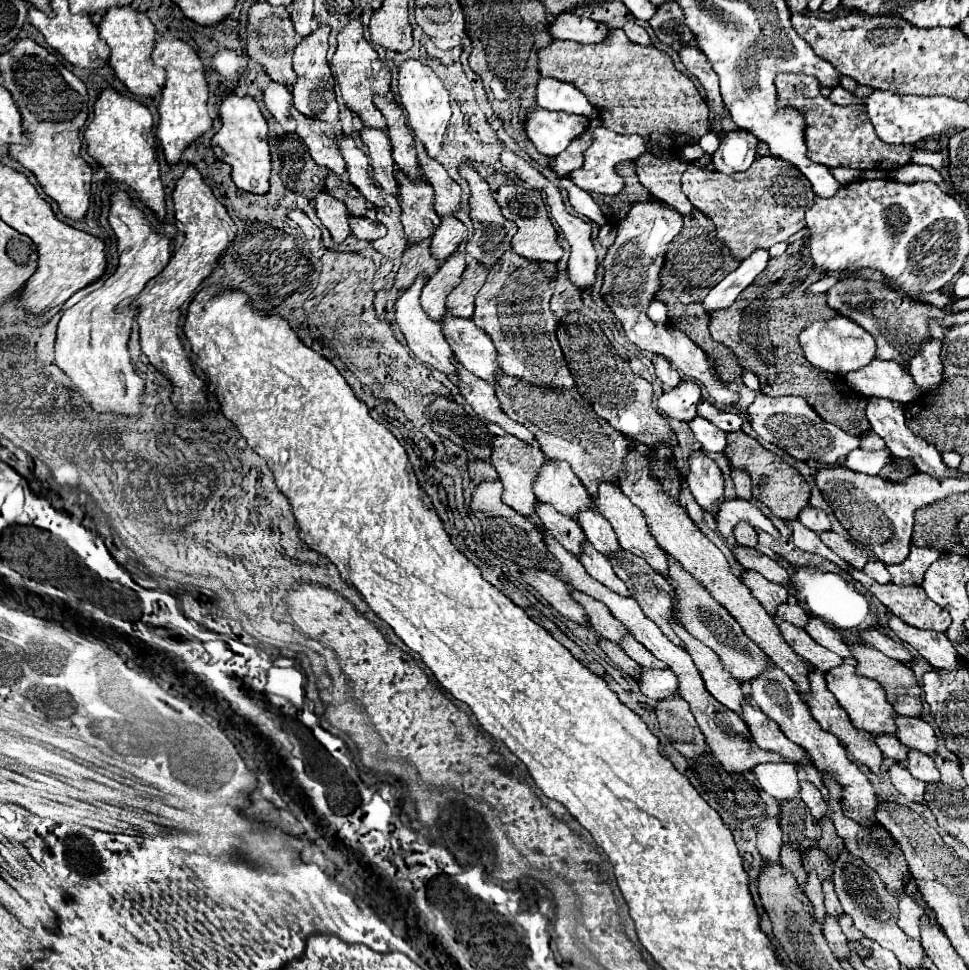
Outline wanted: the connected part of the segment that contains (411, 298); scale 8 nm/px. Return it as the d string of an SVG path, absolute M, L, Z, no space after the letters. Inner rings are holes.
M420 274L420 276L414 280L414 284L412 284L408 290L404 290L404 292L400 294L400 298L398 298L396 304L394 304L394 310L396 310L396 316L394 316L394 318L396 318L396 324L398 324L398 328L402 330L406 342L408 342L410 352L412 352L420 362L424 362L424 364L428 364L428 366L432 366L432 368L444 372L450 380L456 380L456 378L452 378L452 360L454 360L454 354L452 354L452 350L450 350L446 338L442 336L440 324L436 324L436 322L422 310L422 306L420 306L420 292L422 292L424 284L426 284L426 278L424 278L424 274Z

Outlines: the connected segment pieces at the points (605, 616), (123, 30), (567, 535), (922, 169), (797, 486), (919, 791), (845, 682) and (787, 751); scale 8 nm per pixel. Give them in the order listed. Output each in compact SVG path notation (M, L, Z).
M570 588L570 596L584 608L584 612L586 612L586 616L590 620L590 626L602 638L618 642L622 638L622 634L628 634L628 630L624 630L624 626L620 626L620 622L616 622L612 618L610 610L602 602L598 602L598 600L594 600L594 598L590 598L590 596L574 590L574 588Z
M130 6L112 8L108 14L104 14L100 24L100 38L110 46L110 66L114 68L114 74L118 80L136 96L140 98L156 98L162 94L164 88L164 70L152 66L152 50L156 42L156 28L146 18L146 14L132 10Z
M536 502L536 514L540 516L540 520L544 522L544 528L572 554L580 552L580 546L584 540L584 532L580 530L578 522L570 516L560 514L558 510L554 510L552 506L544 504L544 502Z
M910 162L908 166L900 166L900 170L894 170L894 172L892 172L892 178L898 180L898 182L906 182L906 184L910 184L910 182L934 182L934 184L938 184L946 194L950 194L950 190L948 190L944 178L942 178L932 166L920 166L920 164Z
M742 430L728 434L728 446L726 446L724 454L734 468L746 470L752 476L752 498L762 502L766 508L770 508L774 516L790 522L790 520L796 520L798 512L808 506L810 486L802 478L802 474L796 468L792 468L790 464L782 462L774 452L766 450L760 442L756 442Z
M892 764L888 768L890 782L896 786L900 794L904 794L912 802L922 802L924 800L924 782L916 780L902 764Z
M844 662L836 670L826 672L826 682L828 682L828 690L836 696L838 704L848 712L856 728L866 730L870 734L896 734L896 726L894 726L896 712L884 698L884 690L878 686L878 682L872 682L870 678L864 676L856 676L854 666L850 662Z
M744 702L740 718L748 726L754 744L758 744L762 750L778 752L784 760L790 760L794 764L808 760L808 754L804 754L804 750L800 750L800 746L790 742L784 736L784 732L780 730L780 726L776 726L776 722L772 722L758 706Z

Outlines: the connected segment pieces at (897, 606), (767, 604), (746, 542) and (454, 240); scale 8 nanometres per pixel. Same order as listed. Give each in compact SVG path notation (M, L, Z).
M850 568L848 572L854 580L868 586L870 592L900 620L920 630L946 632L952 618L950 612L936 602L932 602L922 586L896 586L896 584L878 584L874 578L868 578L862 570Z
M744 570L740 580L750 588L752 596L762 604L762 608L774 616L776 614L776 606L784 604L788 598L788 590L782 584L774 584L770 580L766 580L762 574L754 572L754 570Z
M740 522L740 524L736 524L736 528L734 528L734 538L736 538L738 544L742 544L742 546L750 546L750 548L754 548L756 542L758 542L758 538L756 538L756 530L754 530L748 522Z
M440 216L440 224L434 230L430 250L440 262L444 262L450 254L458 250L464 238L466 238L466 226L458 218Z

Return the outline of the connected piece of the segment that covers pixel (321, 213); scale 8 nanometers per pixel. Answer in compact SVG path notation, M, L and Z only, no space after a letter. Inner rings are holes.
M328 192L318 194L318 198L316 198L316 214L318 214L320 222L332 234L332 240L336 244L342 244L352 234L350 226L348 226L348 210L346 210L346 206L342 202L334 202L334 198Z

